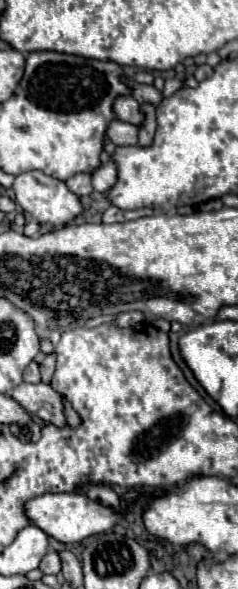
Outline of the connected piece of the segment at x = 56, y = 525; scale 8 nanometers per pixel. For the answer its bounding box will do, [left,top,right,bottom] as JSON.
[26,493,124,543]

